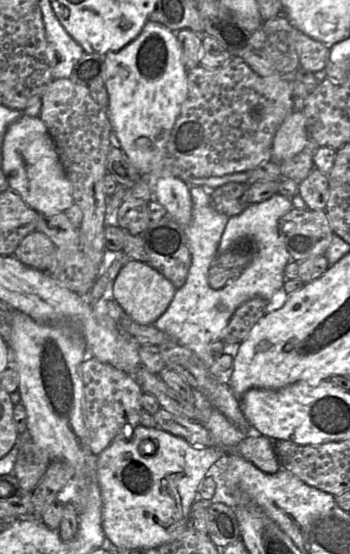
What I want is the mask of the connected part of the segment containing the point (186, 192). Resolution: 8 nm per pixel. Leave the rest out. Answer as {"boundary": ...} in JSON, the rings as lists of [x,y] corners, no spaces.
{"boundary":[[[148,20],[133,41],[104,57],[105,87],[109,96],[106,112],[111,133],[141,175],[156,176],[154,199],[166,209],[169,217],[184,228],[192,219],[191,186],[163,167],[172,129],[188,93],[188,70],[176,33]]]}

